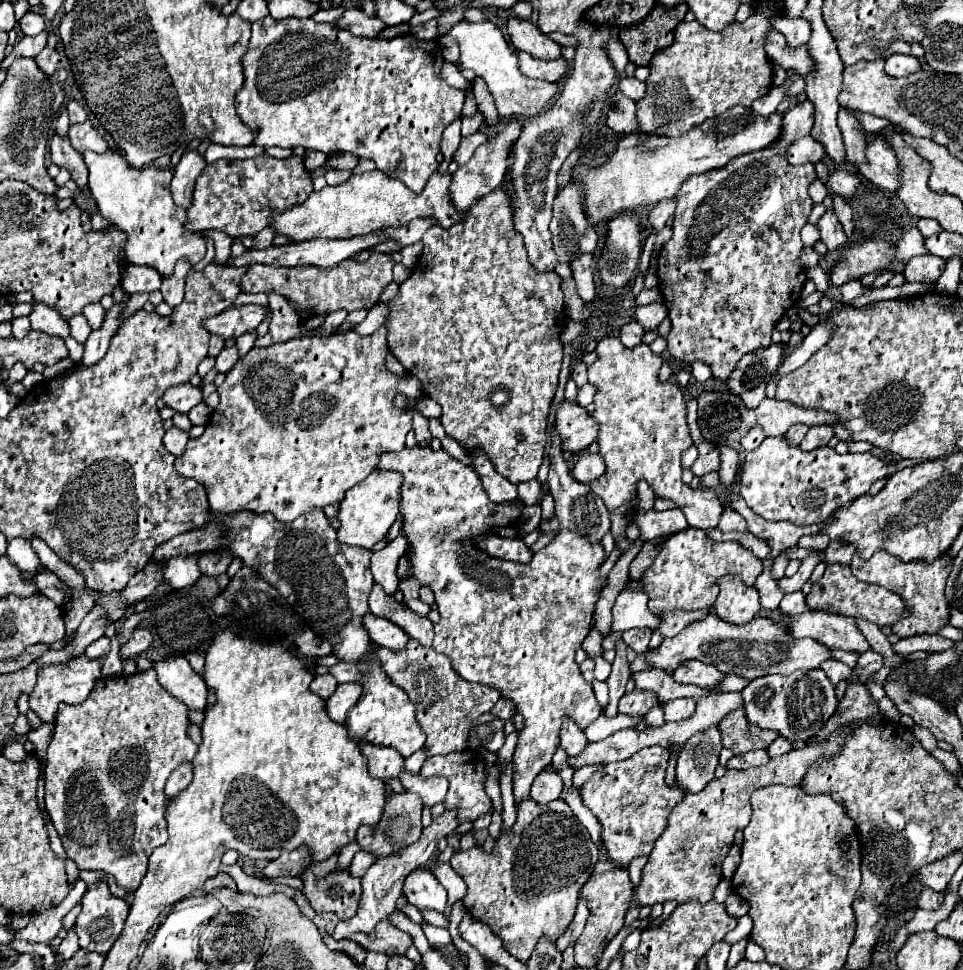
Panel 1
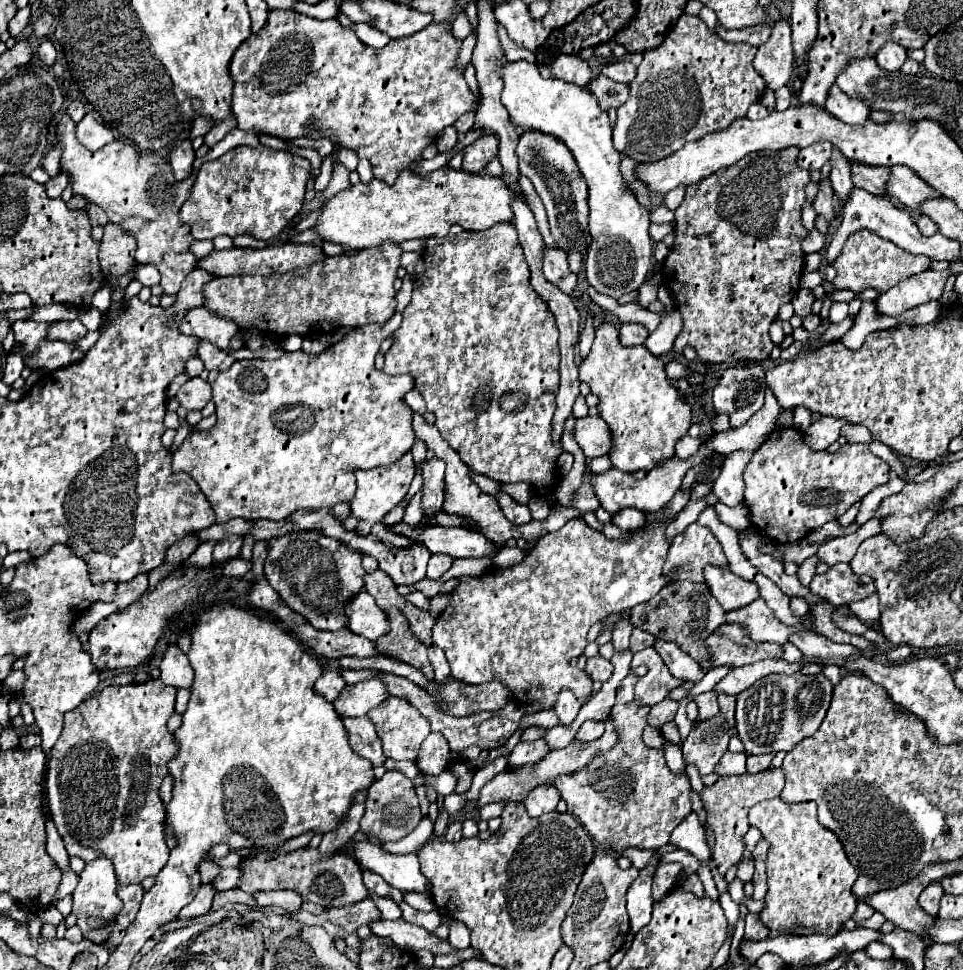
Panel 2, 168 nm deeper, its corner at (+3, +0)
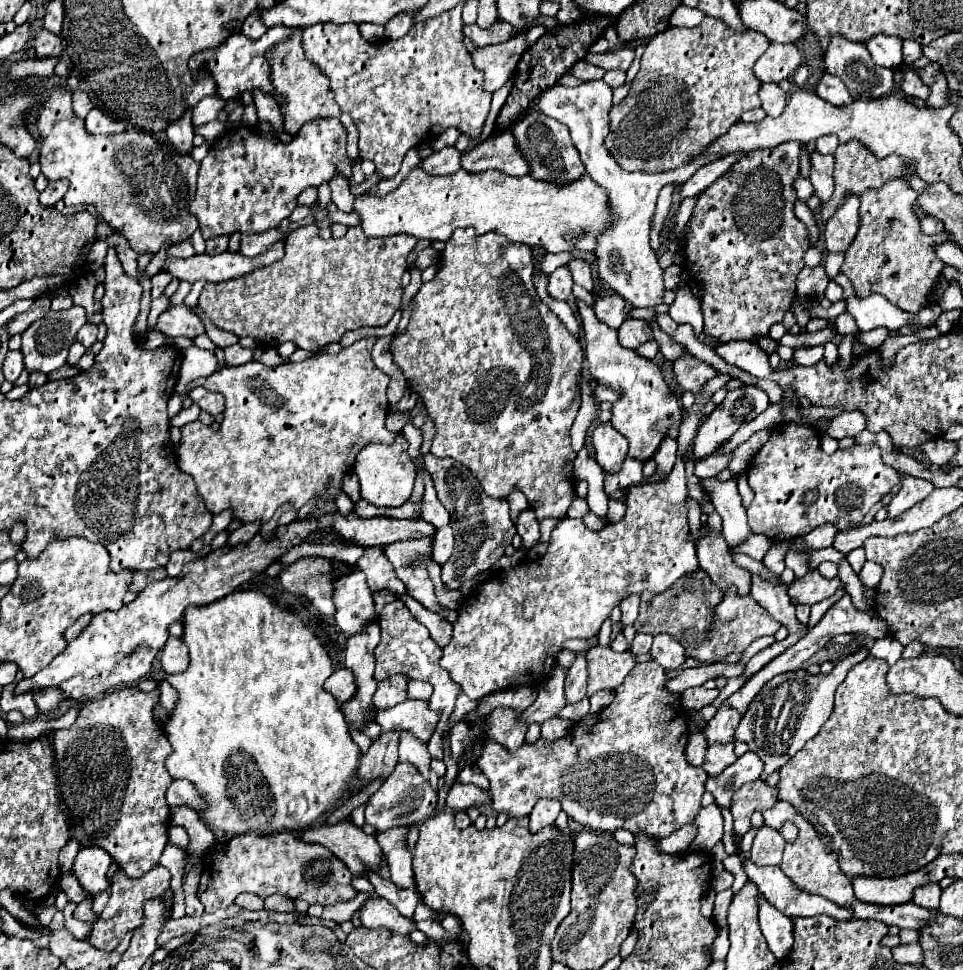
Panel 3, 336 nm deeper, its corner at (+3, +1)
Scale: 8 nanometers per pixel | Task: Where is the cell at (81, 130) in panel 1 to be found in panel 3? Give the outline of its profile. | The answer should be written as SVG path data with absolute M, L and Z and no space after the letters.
M91 109L91 113L85 117L85 129L91 135L111 135L125 131L125 123L107 117L101 109Z

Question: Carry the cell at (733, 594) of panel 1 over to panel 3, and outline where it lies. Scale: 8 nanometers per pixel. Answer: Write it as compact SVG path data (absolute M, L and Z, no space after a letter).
M713 533L703 537L697 545L697 557L699 567L723 593L727 593L727 589L731 587L735 587L743 595L751 593L751 573L733 563L729 545L723 537Z

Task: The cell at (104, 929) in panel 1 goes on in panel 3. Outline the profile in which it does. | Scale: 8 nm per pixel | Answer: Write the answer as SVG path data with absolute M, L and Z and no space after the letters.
M81 847L75 863L73 863L73 875L77 877L79 885L87 893L87 897L95 899L97 895L109 891L109 879L107 871L111 865L111 857L107 851L99 847Z

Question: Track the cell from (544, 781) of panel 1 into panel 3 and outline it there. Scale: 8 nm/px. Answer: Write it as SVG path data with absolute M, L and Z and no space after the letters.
M539 799L535 803L531 815L529 815L529 819L531 819L531 823L529 823L531 831L535 833L535 831L543 829L545 825L555 823L559 811L561 811L561 803L559 801L555 801L555 799Z

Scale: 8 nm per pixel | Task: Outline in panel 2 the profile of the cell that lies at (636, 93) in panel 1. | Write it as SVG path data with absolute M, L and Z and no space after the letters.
M619 60L619 62L611 62L611 64L601 66L601 74L605 74L607 78L611 78L615 82L629 84L635 78L635 66L629 60Z

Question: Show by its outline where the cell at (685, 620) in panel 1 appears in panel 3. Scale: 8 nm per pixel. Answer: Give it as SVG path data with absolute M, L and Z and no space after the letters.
M697 569L695 573L683 575L665 593L659 593L659 595L643 593L639 617L635 619L633 627L637 633L649 633L649 635L669 633L685 649L693 649L695 645L699 645L699 641L703 641L703 633L707 633L707 621L711 621L711 609L715 609L715 605L719 605L721 595L723 593L709 579L709 575L701 569Z

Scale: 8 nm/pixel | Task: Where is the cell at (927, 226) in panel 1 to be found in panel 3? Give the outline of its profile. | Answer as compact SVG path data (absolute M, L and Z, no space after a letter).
M927 215L927 217L923 217L923 219L921 219L921 231L923 231L925 235L941 233L941 231L943 231L943 223L941 223L939 219L935 219L935 217Z

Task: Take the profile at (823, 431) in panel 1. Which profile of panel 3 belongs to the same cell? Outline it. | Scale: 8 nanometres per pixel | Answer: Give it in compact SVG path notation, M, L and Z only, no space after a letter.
M843 411L841 415L829 419L829 423L821 429L821 435L843 439L843 437L855 437L865 429L865 417L859 411Z

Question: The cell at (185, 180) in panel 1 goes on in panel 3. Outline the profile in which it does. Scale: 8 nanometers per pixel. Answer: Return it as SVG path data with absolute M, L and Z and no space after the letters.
M185 111L185 115L179 121L175 121L171 125L171 129L167 129L165 133L167 133L171 145L179 153L187 155L193 149L193 135L195 135L193 133L193 123L191 123L191 111Z

